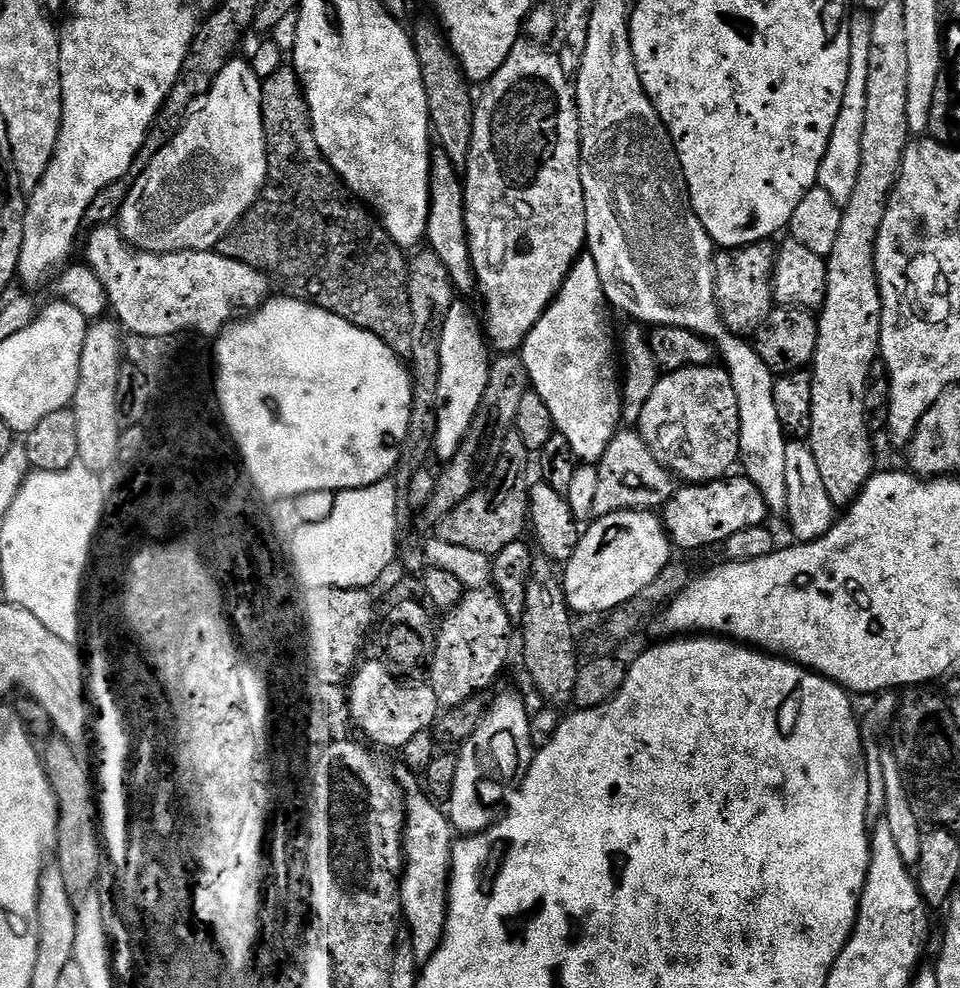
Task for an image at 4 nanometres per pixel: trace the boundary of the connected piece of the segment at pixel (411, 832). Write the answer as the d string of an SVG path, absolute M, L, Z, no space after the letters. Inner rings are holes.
M409 770L402 772L402 774L399 773L398 783L401 792L406 797L406 811L404 814L404 870L400 877L400 906L403 919L408 919L408 928L412 931L410 943L416 959L420 962L427 962L439 950L444 940L444 927L448 921L448 879L452 877L454 829L445 809L422 791L422 784L417 773Z

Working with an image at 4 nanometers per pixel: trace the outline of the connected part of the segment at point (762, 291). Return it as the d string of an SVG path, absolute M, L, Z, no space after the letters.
M761 242L747 244L745 248L720 250L715 253L714 263L716 299L723 305L720 316L724 319L724 325L741 338L751 337L764 325L764 319L774 307L772 275L776 265L776 248L771 243Z

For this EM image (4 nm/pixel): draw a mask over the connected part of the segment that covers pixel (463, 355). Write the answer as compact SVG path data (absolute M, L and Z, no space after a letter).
M463 302L450 306L450 314L446 314L446 322L442 326L440 353L442 354L442 370L438 374L438 390L436 391L436 443L435 459L447 462L458 454L458 446L462 446L462 438L466 438L466 430L470 430L470 422L474 422L474 414L478 414L478 402L482 402L482 393L486 391L486 382L490 378L490 345L481 321L472 313L472 308Z

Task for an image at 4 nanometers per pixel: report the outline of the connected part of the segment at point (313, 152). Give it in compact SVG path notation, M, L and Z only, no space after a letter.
M295 67L279 68L262 83L264 137L268 143L268 182L253 208L220 239L218 251L226 258L250 266L255 272L267 274L275 283L277 280L288 291L285 293L289 297L316 304L368 332L383 333L384 323L396 312L394 305L384 303L399 292L401 295L406 288L408 264L405 253L388 237L377 217L365 205L353 199L318 150L312 133L308 101L304 99Z

